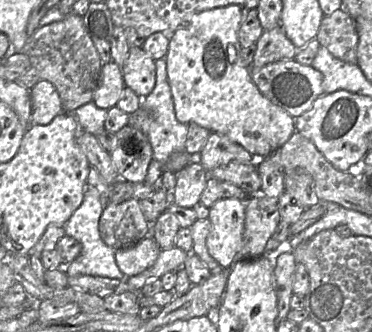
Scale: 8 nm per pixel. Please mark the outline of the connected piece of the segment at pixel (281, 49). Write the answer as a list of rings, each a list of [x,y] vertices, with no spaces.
[[[280,23],[271,30],[264,31],[255,45],[256,51],[253,62],[249,66],[250,71],[254,68],[261,68],[269,63],[294,59],[299,50],[287,38]]]

